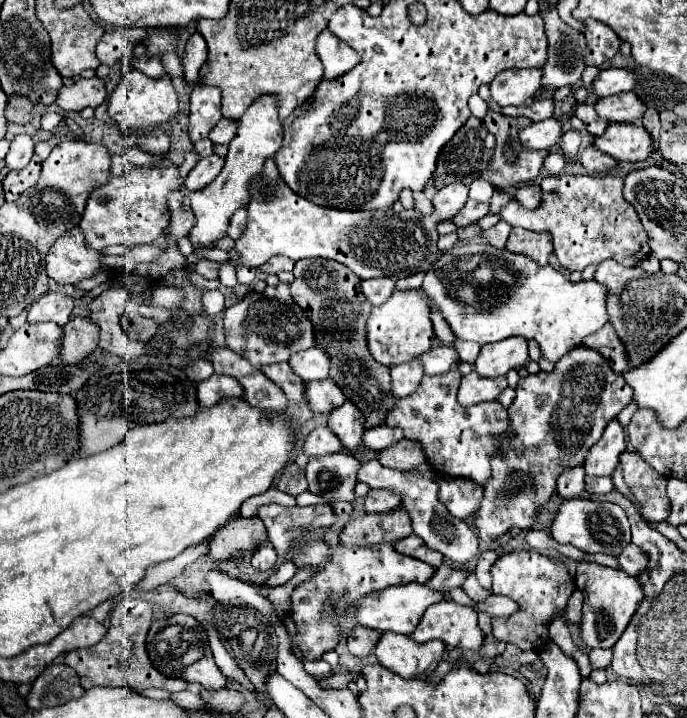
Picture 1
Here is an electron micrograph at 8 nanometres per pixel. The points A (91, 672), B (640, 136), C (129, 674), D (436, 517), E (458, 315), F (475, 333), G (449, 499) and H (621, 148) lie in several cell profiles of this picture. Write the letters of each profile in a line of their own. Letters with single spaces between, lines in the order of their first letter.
A C
B H
D
E F
G

